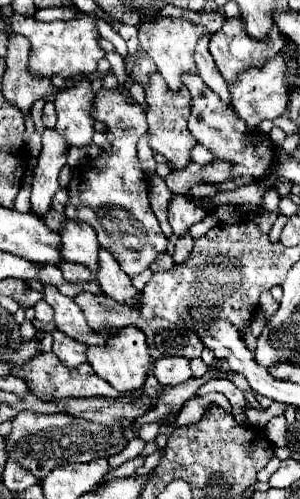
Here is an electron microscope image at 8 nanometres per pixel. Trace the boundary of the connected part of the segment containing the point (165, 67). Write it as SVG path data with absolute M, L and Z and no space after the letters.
M159 18L159 20L151 20L151 22L143 22L139 24L139 44L141 48L155 60L157 70L161 72L161 76L165 78L165 82L169 84L169 88L179 90L181 88L181 76L185 72L197 72L195 68L195 60L193 60L193 48L197 44L197 40L205 34L203 26L191 24L185 18Z

